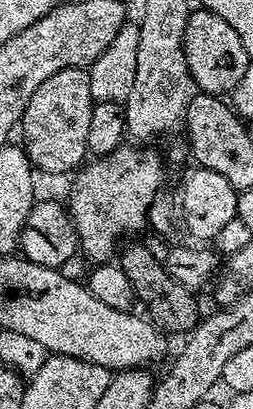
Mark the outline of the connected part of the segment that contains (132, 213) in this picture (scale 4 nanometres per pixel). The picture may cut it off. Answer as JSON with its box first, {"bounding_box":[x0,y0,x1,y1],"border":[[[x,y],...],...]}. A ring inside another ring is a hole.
{"bounding_box":[67,146,165,265],"border":[[[122,146],[111,154],[90,159],[72,177],[73,189],[69,192],[67,209],[80,240],[80,251],[85,252],[94,265],[114,259],[113,243],[120,236],[133,238],[138,235],[136,232],[147,228],[149,210],[158,199],[157,191],[165,180],[165,164],[160,154],[152,152],[149,146],[133,147],[137,148]]]}

